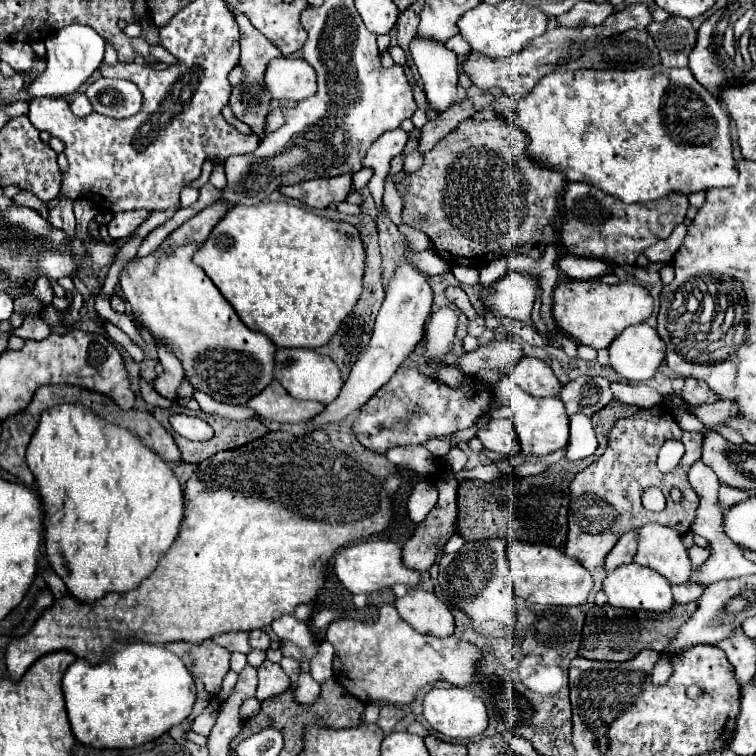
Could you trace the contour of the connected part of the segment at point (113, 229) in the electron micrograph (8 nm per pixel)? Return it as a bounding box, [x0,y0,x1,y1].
[108,210,150,240]

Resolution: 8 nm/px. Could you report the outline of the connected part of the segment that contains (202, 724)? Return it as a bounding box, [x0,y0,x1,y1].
[192,706,216,736]

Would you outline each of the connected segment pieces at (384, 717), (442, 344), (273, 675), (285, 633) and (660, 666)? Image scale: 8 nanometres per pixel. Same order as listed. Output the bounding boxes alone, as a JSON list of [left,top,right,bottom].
[[378,704,404,734],[424,306,458,362],[256,660,290,700],[272,614,318,672],[654,658,672,686]]

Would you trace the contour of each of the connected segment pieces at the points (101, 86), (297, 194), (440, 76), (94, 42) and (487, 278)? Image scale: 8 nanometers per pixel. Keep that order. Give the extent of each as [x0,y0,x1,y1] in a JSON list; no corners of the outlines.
[[86,78,142,118],[280,176,352,208],[410,36,458,112],[28,24,104,98],[480,256,508,286]]

